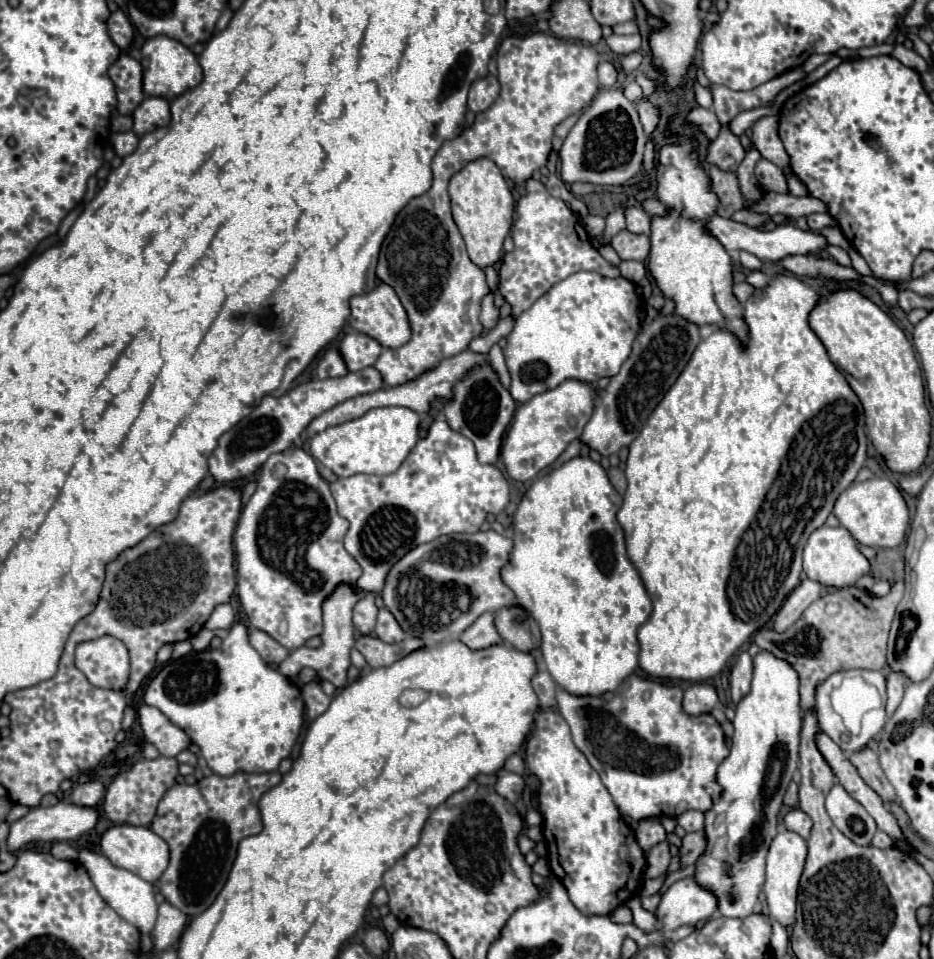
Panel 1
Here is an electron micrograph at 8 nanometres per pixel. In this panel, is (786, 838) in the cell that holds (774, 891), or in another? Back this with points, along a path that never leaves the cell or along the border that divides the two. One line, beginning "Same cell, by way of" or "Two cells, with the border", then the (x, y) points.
Same cell, by way of (782, 867)

